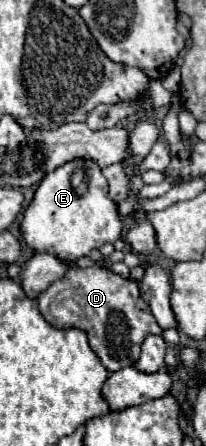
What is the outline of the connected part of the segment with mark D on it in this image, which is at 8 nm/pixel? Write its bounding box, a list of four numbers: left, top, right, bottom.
[37,267,161,371]

